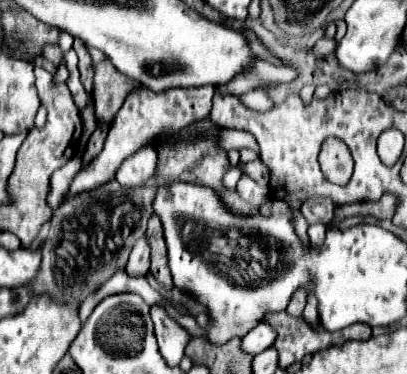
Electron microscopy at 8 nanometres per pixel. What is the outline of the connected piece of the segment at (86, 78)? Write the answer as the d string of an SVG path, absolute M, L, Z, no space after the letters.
M75 39L73 49L79 55L79 73L81 73L81 83L85 87L87 93L91 93L91 85L93 85L93 67L91 67L91 57L85 49L85 43L81 39Z

